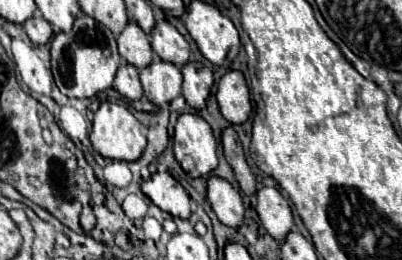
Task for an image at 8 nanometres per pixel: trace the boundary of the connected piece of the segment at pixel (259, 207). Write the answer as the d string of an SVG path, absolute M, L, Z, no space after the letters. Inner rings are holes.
M264 187L256 193L256 211L260 223L278 243L284 243L288 231L294 229L292 209L278 189Z

